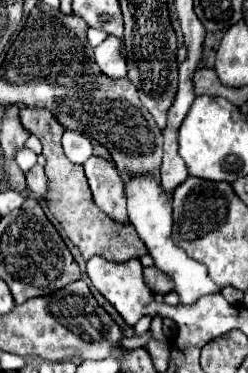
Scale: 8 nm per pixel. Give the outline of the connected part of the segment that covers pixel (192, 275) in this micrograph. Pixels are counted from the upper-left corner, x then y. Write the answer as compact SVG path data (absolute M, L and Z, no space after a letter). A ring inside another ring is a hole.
M135 176L127 186L125 186L125 196L127 196L127 210L129 210L129 222L135 226L139 238L145 242L149 254L155 260L155 268L159 268L163 274L167 274L173 280L173 292L179 296L179 304L195 304L203 294L219 290L215 282L207 276L207 270L201 262L189 258L183 248L175 246L171 240L171 194L163 192L159 182L153 176Z

